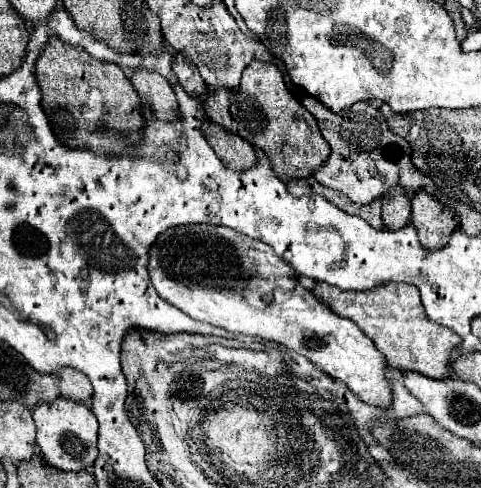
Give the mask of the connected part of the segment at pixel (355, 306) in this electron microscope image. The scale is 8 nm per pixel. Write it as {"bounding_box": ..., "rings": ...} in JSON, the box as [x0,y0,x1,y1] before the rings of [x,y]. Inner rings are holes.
{"bounding_box":[315,281,461,379],"rings":[[[315,281],[315,297],[323,301],[331,311],[339,317],[353,321],[383,353],[389,367],[399,371],[419,371],[427,377],[443,379],[449,375],[447,363],[451,361],[451,349],[455,349],[461,339],[447,327],[435,325],[421,303],[419,289],[407,283],[387,283],[377,285],[375,289],[367,291],[341,291],[327,283]]]}

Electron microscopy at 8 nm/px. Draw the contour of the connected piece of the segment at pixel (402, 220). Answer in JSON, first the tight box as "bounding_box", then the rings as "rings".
{"bounding_box":[383,185,409,229],"rings":[[[395,185],[395,189],[389,189],[383,199],[383,223],[387,229],[401,229],[409,221],[409,195]]]}

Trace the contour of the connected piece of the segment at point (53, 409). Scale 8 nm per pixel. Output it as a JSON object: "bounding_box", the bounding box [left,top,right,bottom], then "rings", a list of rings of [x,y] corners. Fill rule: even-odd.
{"bounding_box":[33,397,97,471],"rings":[[[59,397],[55,403],[39,403],[33,419],[37,425],[37,445],[49,465],[63,471],[91,471],[97,459],[97,417],[87,403]]]}

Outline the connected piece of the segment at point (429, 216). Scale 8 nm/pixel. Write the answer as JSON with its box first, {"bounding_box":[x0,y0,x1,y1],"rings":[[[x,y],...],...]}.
{"bounding_box":[411,189,459,249],"rings":[[[419,189],[419,193],[411,197],[411,223],[423,247],[441,249],[447,245],[451,231],[459,227],[459,215],[437,197],[427,195],[425,189]]]}

